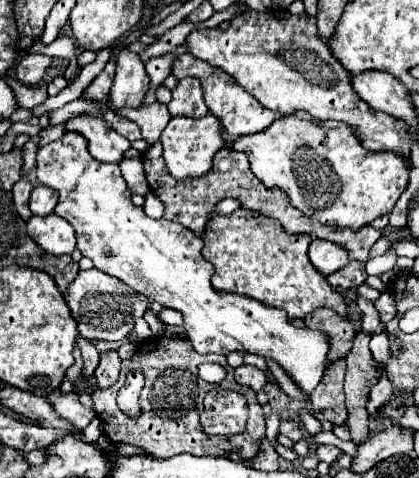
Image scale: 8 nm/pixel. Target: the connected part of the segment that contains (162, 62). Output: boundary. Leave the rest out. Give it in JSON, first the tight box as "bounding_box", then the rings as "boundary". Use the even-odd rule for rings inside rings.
{"bounding_box":[144,54,176,104],"boundary":[[[164,54],[164,56],[158,56],[154,60],[148,60],[146,62],[146,72],[150,76],[150,90],[148,90],[148,100],[144,100],[144,104],[152,104],[156,102],[156,88],[164,82],[166,76],[170,76],[170,64],[176,56],[174,54]]]}

